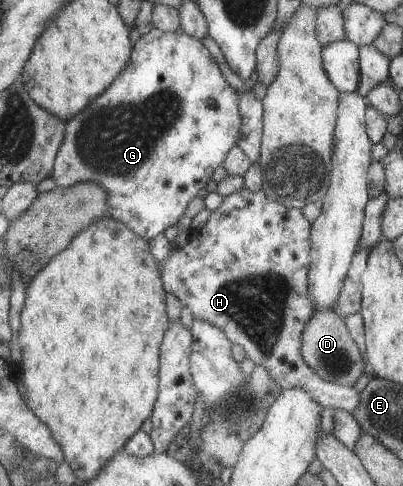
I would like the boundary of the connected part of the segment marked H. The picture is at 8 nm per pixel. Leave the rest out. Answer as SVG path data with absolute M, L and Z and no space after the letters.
M244 187L233 192L229 195L222 197L221 205L213 211L209 212L209 216L205 224L200 230L189 232L189 242L183 247L177 247L171 249L171 253L161 262L161 281L163 282L163 289L165 292L170 292L178 298L181 306L186 306L190 310L190 314L193 319L206 321L208 324L215 326L220 329L226 335L226 338L232 344L240 344L246 358L250 358L252 362L262 367L269 376L270 380L274 381L281 390L291 388L301 388L306 391L308 396L314 402L317 402L322 408L329 406L333 409L342 409L344 412L353 411L359 401L359 393L355 392L352 387L343 387L323 381L320 377L316 376L315 372L312 372L306 363L303 361L302 355L300 354L299 348L301 343L301 332L305 327L306 321L312 316L315 311L315 304L310 298L307 292L307 270L309 263L309 248L310 248L310 227L311 222L304 218L300 208L292 207L286 208L276 202L270 202L266 199L266 195L260 191L250 192Z

